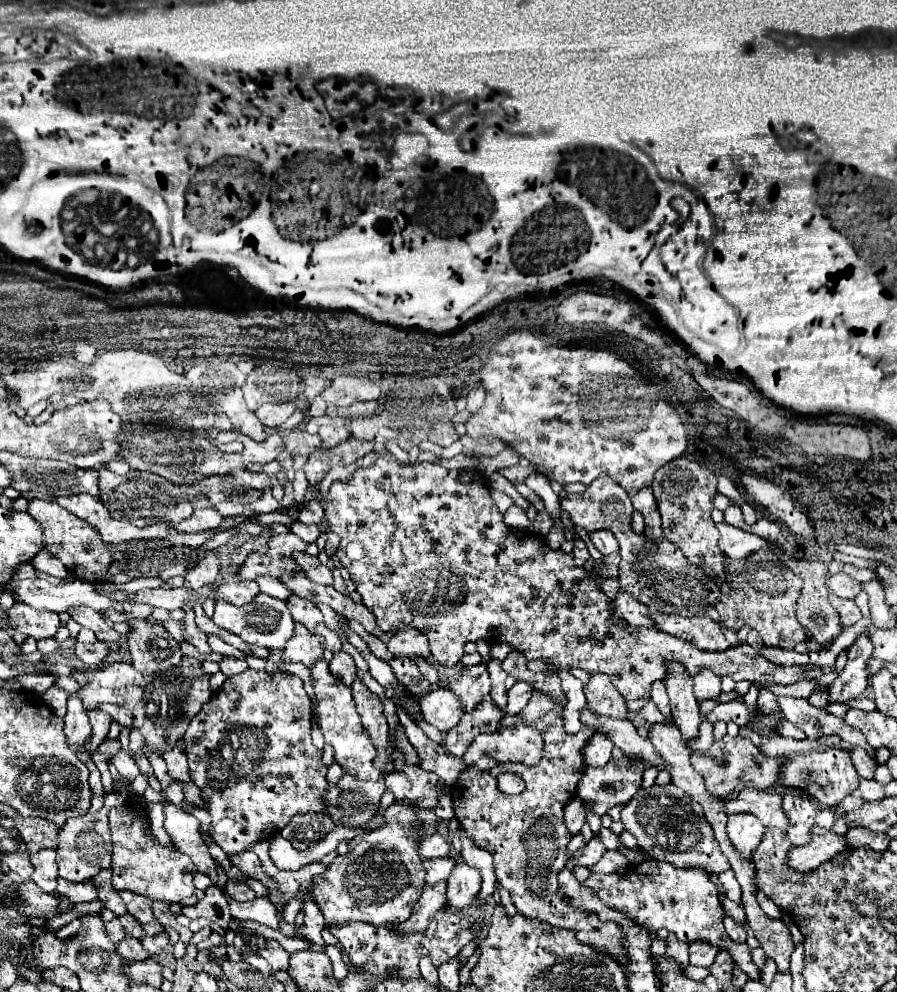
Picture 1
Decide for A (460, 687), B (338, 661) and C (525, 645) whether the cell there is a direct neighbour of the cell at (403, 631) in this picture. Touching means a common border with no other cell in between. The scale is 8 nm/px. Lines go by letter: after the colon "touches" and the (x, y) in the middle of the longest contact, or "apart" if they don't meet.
A: apart
B: apart
C: touches (418, 632)

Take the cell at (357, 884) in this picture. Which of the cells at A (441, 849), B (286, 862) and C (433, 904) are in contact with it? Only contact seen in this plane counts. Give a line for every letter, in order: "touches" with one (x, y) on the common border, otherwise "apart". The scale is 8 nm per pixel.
A: touches (421, 844)
B: touches (370, 829)
C: touches (412, 907)

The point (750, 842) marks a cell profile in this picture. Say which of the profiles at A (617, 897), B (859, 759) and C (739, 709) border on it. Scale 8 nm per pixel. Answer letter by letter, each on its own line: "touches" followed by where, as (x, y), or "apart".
A: apart
B: apart
C: apart

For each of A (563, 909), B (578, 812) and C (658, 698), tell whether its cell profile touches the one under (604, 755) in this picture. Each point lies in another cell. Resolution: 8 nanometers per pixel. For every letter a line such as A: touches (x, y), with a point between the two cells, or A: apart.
A: touches (584, 747)
B: apart
C: apart

